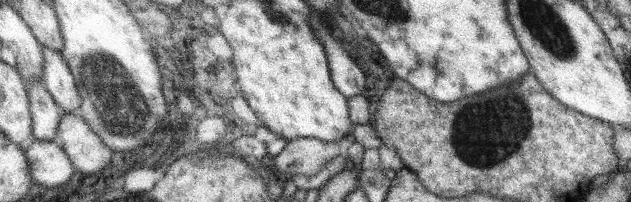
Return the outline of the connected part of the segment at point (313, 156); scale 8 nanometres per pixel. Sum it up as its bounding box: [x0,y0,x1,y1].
[272,132,353,179]

